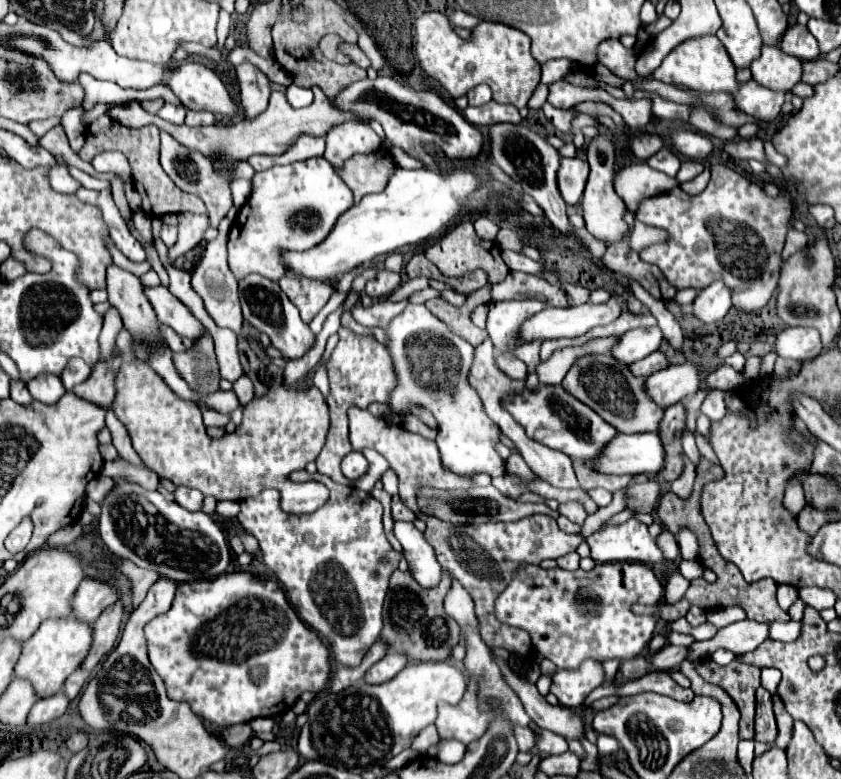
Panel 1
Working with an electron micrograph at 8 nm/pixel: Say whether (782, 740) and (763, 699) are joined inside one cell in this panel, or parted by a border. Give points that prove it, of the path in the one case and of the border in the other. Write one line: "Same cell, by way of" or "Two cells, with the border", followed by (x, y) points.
Two cells, with the border (773, 696), (773, 710), (775, 713), (778, 730), (775, 742)

